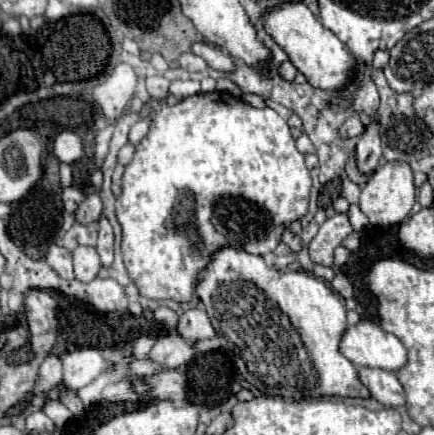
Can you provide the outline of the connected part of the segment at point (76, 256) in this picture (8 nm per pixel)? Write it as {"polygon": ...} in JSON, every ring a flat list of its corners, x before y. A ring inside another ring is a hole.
{"polygon":[[79,245,73,251,73,265,75,265,75,277,79,281,91,281,93,277,97,277,99,269,101,269,97,249,89,247,89,245]]}

